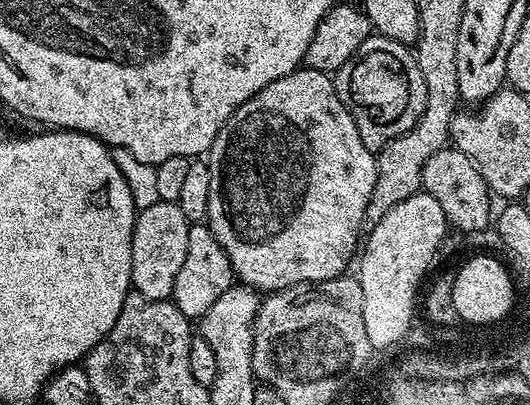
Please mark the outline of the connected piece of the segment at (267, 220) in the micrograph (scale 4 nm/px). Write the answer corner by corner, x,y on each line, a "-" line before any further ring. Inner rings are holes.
301,66
295,72
270,82
270,86
258,90
258,94
254,94
245,104
238,106
238,110
234,110
230,119
221,126
218,138
214,138
212,148
206,154
206,163
210,170
210,206
206,223
214,238
218,238
222,250
226,250
226,258
230,258
232,275
241,285
255,288
260,294
271,294
292,290
297,286
315,286
323,280
345,275
347,268
344,267
351,260
353,263
362,240
360,228
365,227
366,206
370,202
370,194
374,194
376,158
373,149
368,148
366,142
362,142
362,134
358,134
358,126
354,126
350,110
346,110
342,98
338,98
333,77
329,73

